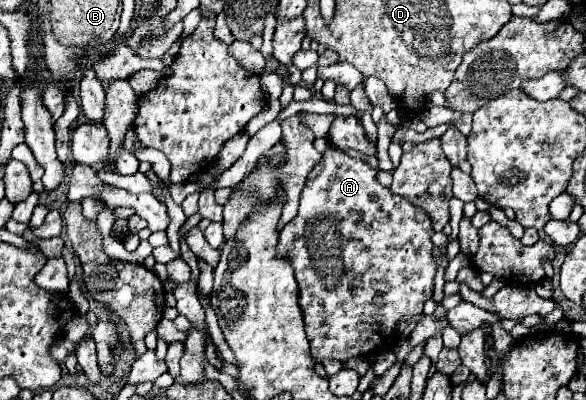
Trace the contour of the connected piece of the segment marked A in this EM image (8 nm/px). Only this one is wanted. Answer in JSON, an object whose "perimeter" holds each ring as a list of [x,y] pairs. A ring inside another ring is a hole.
{"perimeter":[[[329,146],[321,160],[315,164],[315,168],[311,170],[311,174],[307,176],[307,182],[305,182],[305,188],[301,192],[301,198],[299,198],[299,212],[297,216],[283,226],[281,230],[281,238],[279,238],[279,244],[277,244],[277,252],[279,254],[285,254],[287,252],[287,258],[295,270],[295,278],[297,278],[297,284],[299,284],[299,306],[303,310],[303,320],[305,320],[305,332],[307,332],[307,340],[311,344],[311,356],[313,360],[325,360],[325,358],[333,358],[333,360],[349,360],[353,356],[367,356],[371,352],[377,352],[377,350],[387,350],[395,344],[397,340],[397,324],[401,318],[413,318],[413,316],[423,313],[423,304],[427,298],[433,296],[433,278],[435,278],[435,260],[431,256],[431,248],[433,248],[433,242],[431,242],[431,234],[433,234],[433,228],[431,228],[431,222],[427,220],[427,214],[425,212],[419,212],[413,204],[407,204],[407,200],[403,200],[401,196],[395,196],[389,188],[381,186],[377,182],[377,170],[371,168],[365,160],[361,158],[351,158],[349,154],[345,154],[343,150],[335,148],[335,146]]]}

